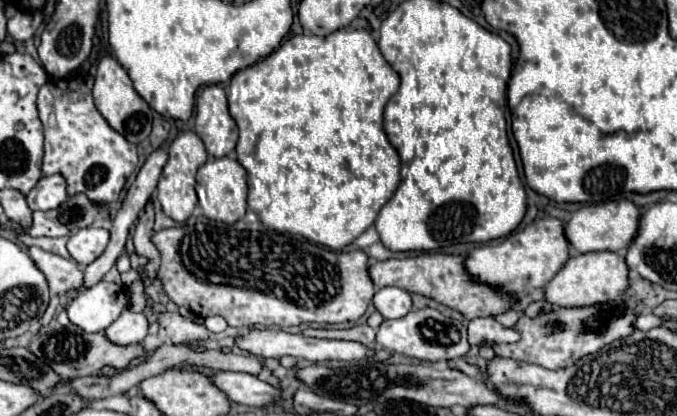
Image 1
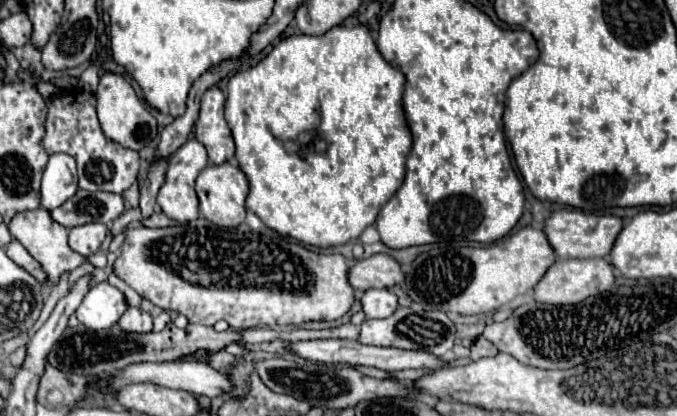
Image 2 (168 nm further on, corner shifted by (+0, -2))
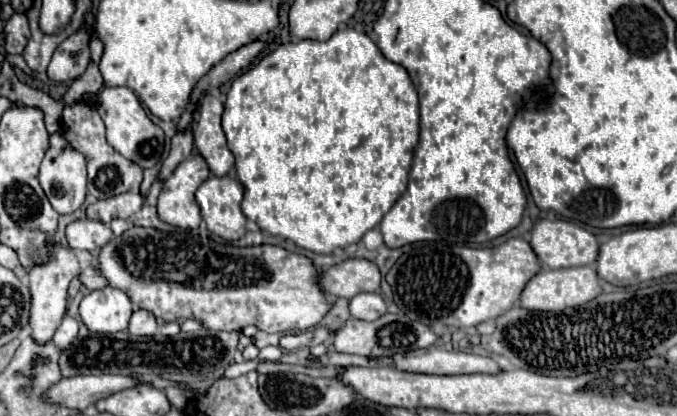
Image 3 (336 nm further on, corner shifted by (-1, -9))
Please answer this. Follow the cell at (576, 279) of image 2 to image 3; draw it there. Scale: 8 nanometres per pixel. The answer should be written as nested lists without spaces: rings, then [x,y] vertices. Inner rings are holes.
[[[568,267],[568,269],[542,269],[538,275],[534,275],[526,289],[522,291],[520,303],[526,309],[534,311],[562,311],[568,307],[584,305],[586,301],[592,301],[602,293],[600,277],[594,267]]]

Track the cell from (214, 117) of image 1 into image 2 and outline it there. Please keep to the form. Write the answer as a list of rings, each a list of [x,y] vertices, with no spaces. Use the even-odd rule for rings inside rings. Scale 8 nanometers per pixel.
[[[213,86],[201,98],[201,114],[195,122],[195,136],[207,148],[213,164],[223,164],[235,156],[235,144],[231,130],[223,116],[225,96]]]

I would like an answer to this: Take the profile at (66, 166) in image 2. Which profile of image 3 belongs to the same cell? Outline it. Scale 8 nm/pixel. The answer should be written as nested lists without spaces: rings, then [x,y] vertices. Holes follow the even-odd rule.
[[[54,133],[50,135],[50,149],[46,151],[46,157],[42,161],[40,167],[40,185],[48,197],[48,201],[52,203],[52,207],[58,213],[74,213],[86,197],[86,161],[80,153],[74,153],[74,149],[70,149],[62,137],[62,133]]]

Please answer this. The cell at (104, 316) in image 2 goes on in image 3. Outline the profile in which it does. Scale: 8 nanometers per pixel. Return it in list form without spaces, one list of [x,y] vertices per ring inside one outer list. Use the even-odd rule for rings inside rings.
[[[114,287],[88,293],[80,303],[82,323],[92,333],[116,333],[128,327],[132,301],[126,293]]]

